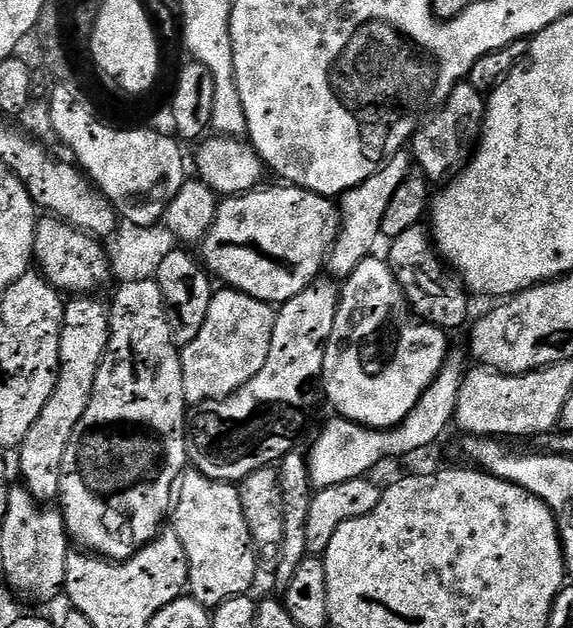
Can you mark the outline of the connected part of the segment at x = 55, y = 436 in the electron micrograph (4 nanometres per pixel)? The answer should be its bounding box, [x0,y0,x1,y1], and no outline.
[17,294,110,502]

